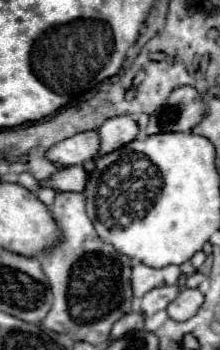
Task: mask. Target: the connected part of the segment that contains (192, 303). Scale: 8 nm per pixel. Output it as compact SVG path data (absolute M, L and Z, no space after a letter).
M183 289L175 301L167 307L167 313L175 321L187 321L203 305L203 293L199 289Z

